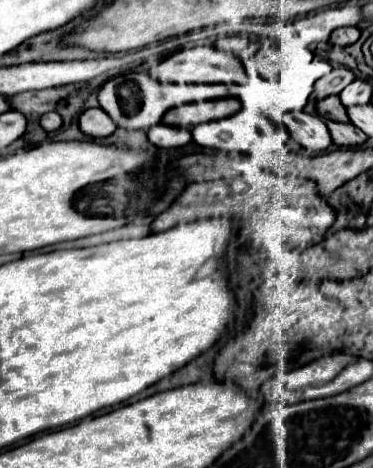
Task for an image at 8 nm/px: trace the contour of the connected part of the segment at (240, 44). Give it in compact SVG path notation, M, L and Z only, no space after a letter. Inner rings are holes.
M243 34L243 36L223 36L223 38L217 38L215 46L217 48L223 48L225 52L235 54L237 58L249 58L251 52L259 48L259 44L257 42L251 42L247 34Z

